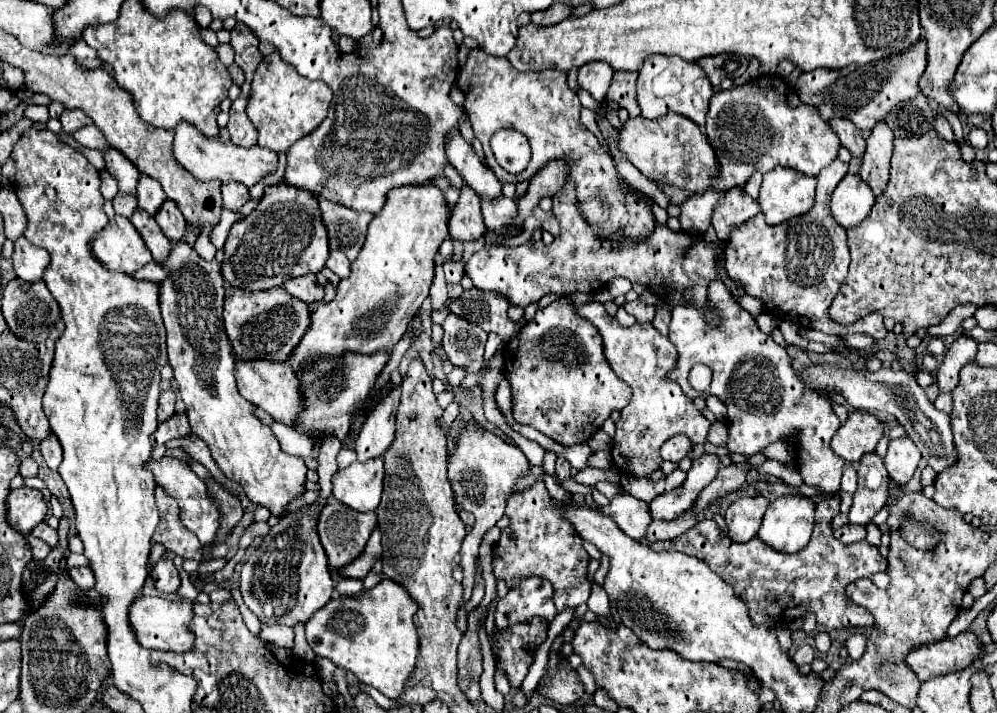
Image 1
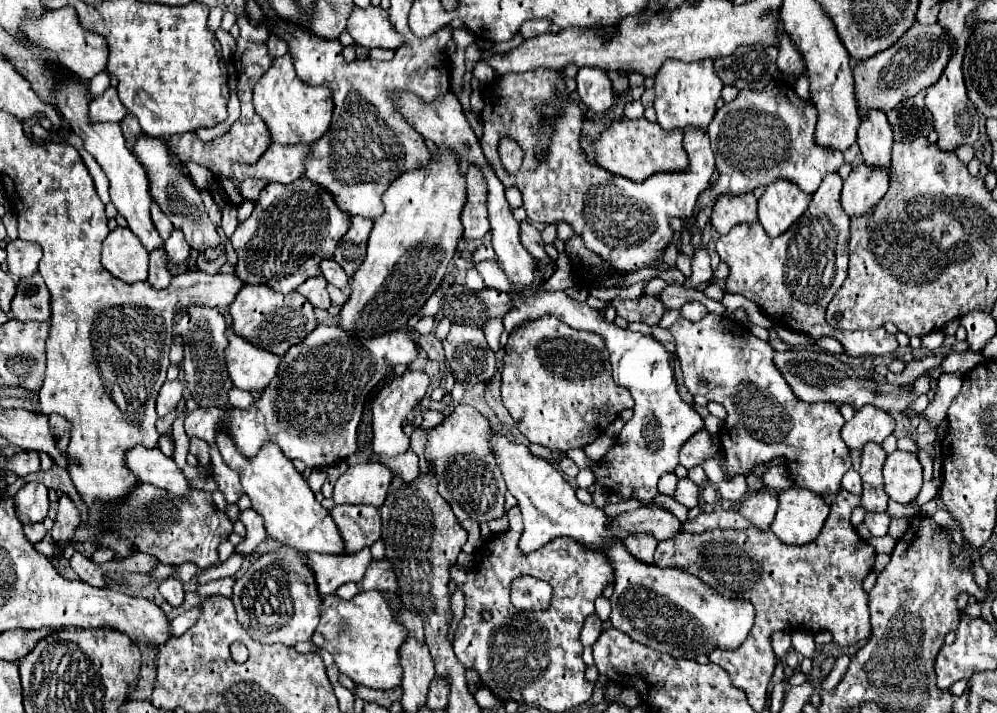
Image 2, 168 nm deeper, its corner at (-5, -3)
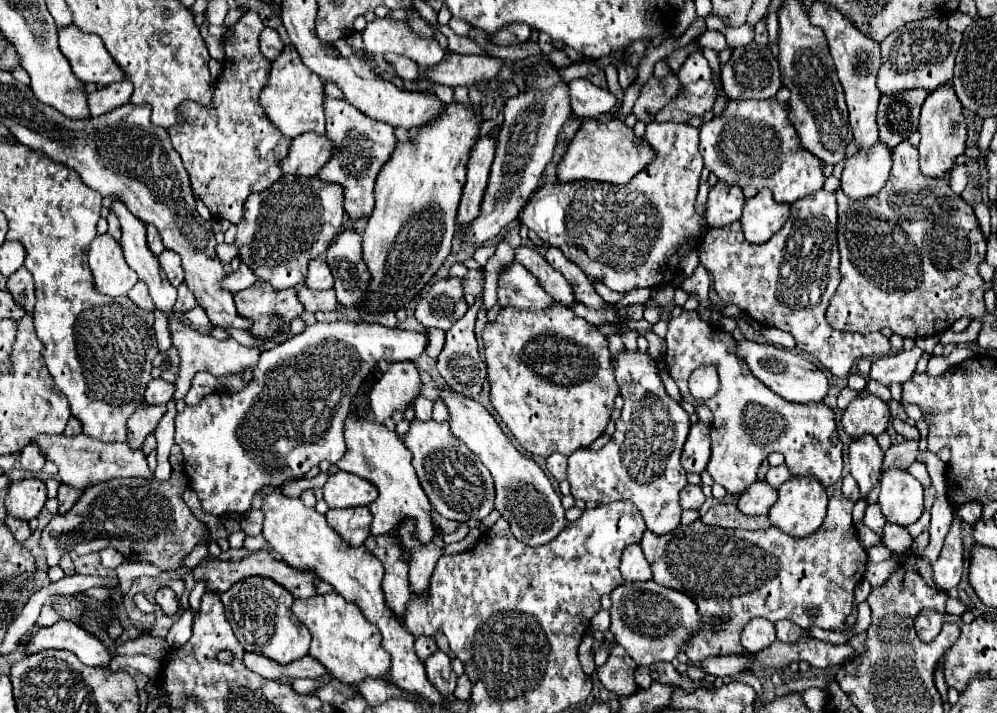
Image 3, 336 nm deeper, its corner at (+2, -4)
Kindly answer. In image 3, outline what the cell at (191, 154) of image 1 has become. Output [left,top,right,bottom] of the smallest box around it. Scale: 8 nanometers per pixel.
[280,133,332,177]

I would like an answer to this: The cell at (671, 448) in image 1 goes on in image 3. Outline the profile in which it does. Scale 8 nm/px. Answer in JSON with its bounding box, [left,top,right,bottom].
[680,421,710,473]

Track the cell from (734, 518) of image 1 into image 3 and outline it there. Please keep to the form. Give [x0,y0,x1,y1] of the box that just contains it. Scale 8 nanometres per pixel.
[738,481,776,517]

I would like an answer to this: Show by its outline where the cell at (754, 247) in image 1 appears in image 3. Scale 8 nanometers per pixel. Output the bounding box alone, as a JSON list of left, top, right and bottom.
[700,189,890,377]

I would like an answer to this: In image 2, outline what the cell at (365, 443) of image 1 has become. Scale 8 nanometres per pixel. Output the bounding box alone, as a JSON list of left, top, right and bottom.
[373,370,429,456]

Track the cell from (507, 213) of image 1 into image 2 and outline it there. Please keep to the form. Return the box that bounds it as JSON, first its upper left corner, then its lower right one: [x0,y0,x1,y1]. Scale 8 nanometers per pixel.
[521,222,551,264]

